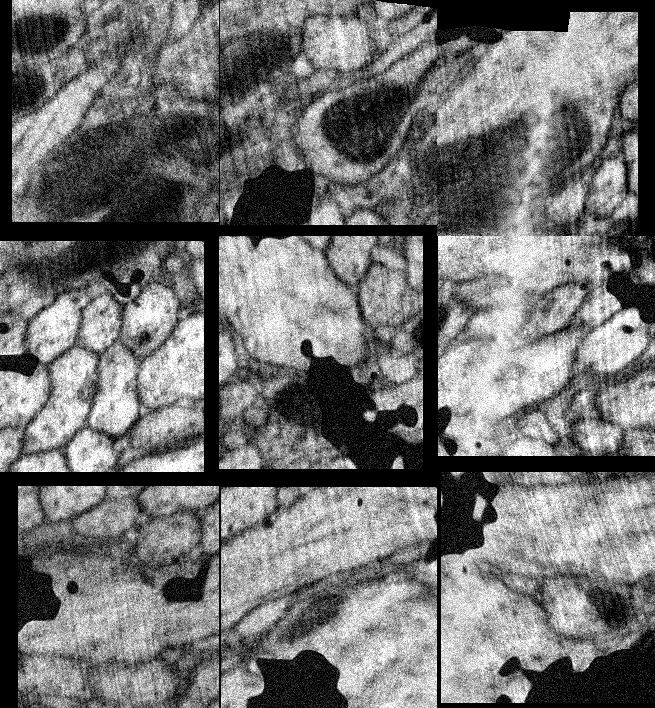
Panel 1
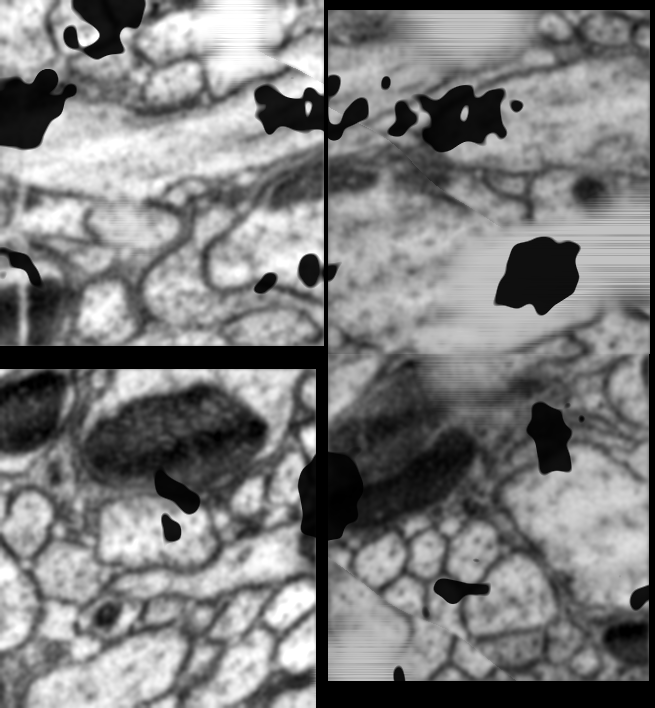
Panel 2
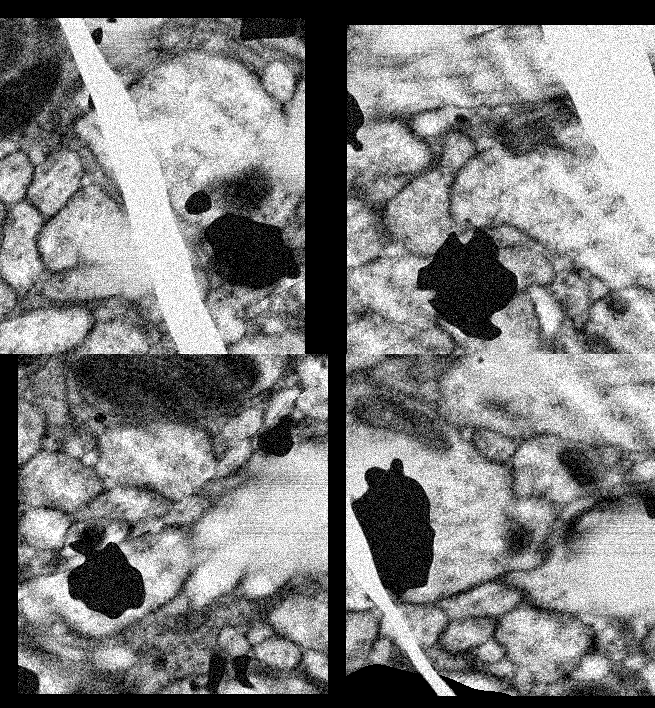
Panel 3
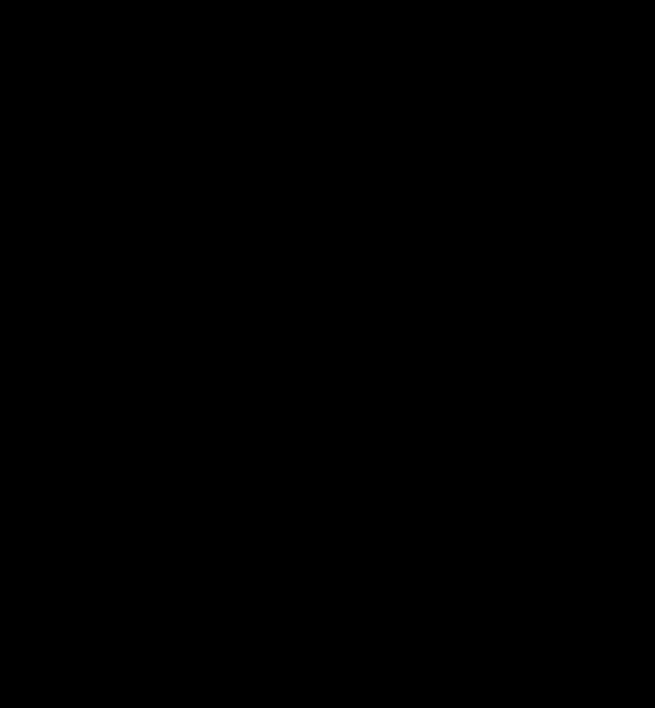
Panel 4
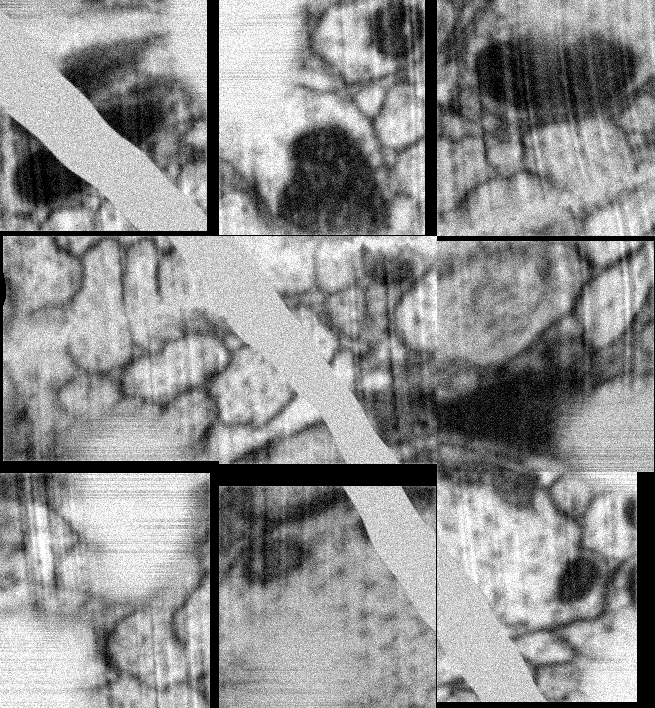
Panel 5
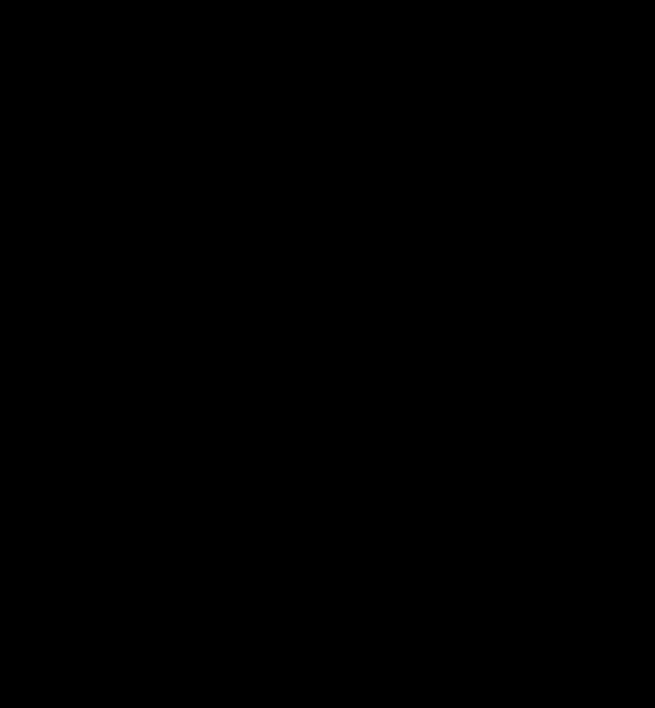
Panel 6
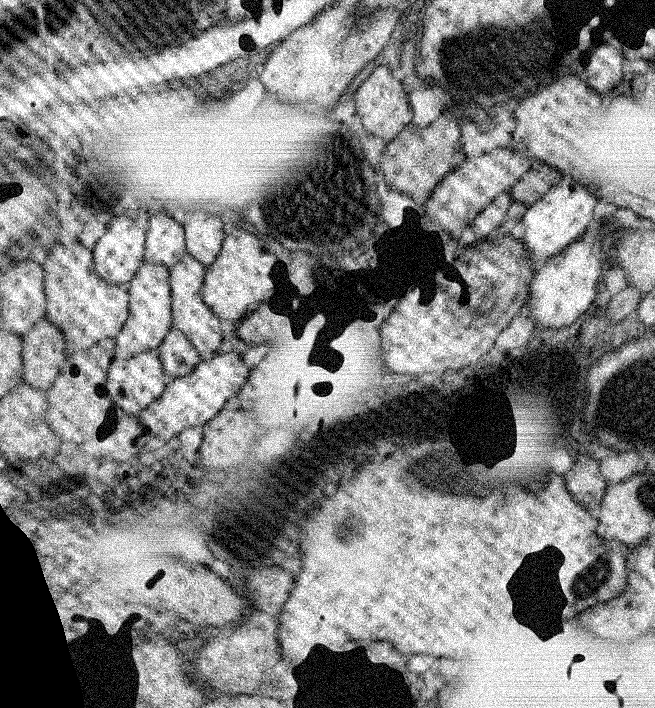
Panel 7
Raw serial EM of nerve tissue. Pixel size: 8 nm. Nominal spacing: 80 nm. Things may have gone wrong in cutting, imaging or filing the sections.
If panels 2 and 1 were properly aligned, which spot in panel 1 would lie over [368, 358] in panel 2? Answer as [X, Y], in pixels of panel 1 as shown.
[51, 113]

